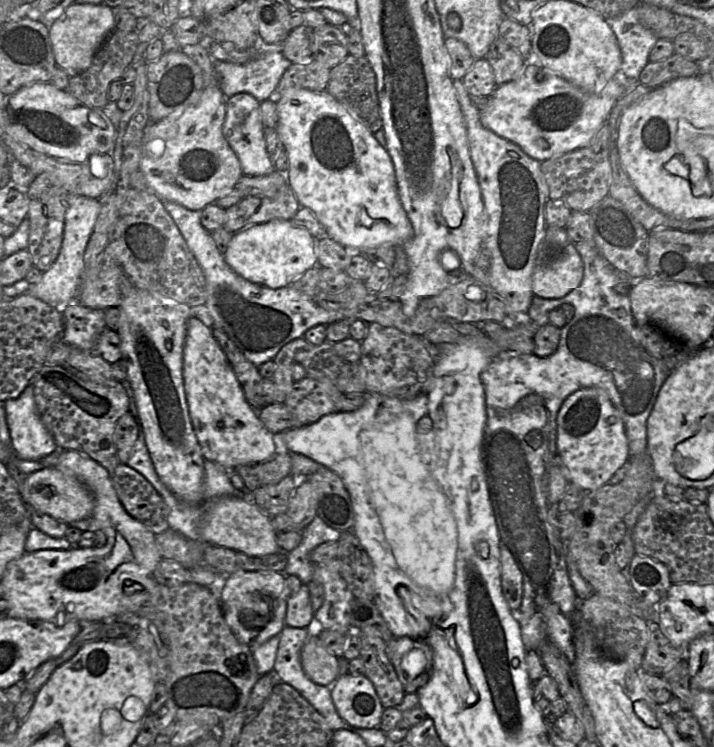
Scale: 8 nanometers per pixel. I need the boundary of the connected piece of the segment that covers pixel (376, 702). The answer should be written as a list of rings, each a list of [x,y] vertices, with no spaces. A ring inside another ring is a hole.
[[[341,674],[331,686],[340,717],[356,728],[380,726],[384,707],[371,680],[364,675]]]

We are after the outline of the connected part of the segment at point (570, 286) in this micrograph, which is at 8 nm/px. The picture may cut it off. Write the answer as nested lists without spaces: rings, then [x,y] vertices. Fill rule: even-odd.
[[[570,243],[552,261],[537,265],[532,275],[533,293],[545,299],[563,298],[579,287],[583,274],[582,259]]]

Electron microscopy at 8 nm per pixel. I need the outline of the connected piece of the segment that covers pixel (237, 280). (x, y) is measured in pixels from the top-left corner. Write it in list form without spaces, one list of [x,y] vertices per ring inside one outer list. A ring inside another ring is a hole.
[[[163,200],[163,205],[204,272],[207,285],[205,306],[213,327],[222,329],[255,366],[273,360],[285,344],[303,337],[310,328],[345,319],[341,311],[318,306],[314,298],[300,293],[291,285],[269,288],[243,278],[226,263],[211,232],[202,226],[200,211],[188,209],[170,200]]]

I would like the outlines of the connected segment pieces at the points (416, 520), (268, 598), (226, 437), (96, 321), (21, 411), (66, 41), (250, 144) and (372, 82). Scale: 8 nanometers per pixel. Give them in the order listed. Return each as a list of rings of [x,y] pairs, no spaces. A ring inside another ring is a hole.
[[[381,394],[368,396],[364,404],[351,412],[334,412],[321,417],[317,422],[298,428],[291,428],[279,434],[290,453],[307,456],[336,473],[343,481],[354,509],[353,532],[367,550],[366,543],[374,536],[384,536],[391,546],[393,565],[399,565],[398,575],[405,587],[411,587],[409,577],[418,585],[439,595],[448,594],[455,583],[456,558],[458,551],[458,529],[450,504],[452,488],[444,488],[424,465],[416,439],[416,425],[411,415],[398,416],[388,423],[377,422],[383,407],[405,408],[403,400],[382,399]]]
[[[238,571],[226,578],[221,594],[225,621],[236,637],[248,646],[259,645],[285,627],[288,600],[285,575],[274,571]]]
[[[192,316],[187,323],[183,352],[184,390],[191,423],[205,460],[229,471],[247,463],[262,463],[276,452],[273,434],[247,402],[243,389],[211,327]]]
[[[74,300],[62,307],[65,322],[63,342],[95,351],[97,338],[106,328],[105,310],[93,309]]]
[[[32,383],[19,397],[6,400],[4,405],[11,447],[20,459],[38,461],[58,448],[40,419]]]
[[[72,3],[49,27],[49,37],[57,66],[70,77],[84,72],[90,67],[95,53],[104,40],[115,28],[114,10],[111,7],[103,3]]]
[[[238,93],[227,99],[227,113],[223,126],[223,135],[236,153],[245,176],[265,175],[275,169],[266,148],[260,106],[261,103],[249,93]]]
[[[349,54],[345,60],[332,68],[326,90],[345,105],[372,133],[382,130],[383,122],[376,90],[376,76],[365,56],[355,57]]]

